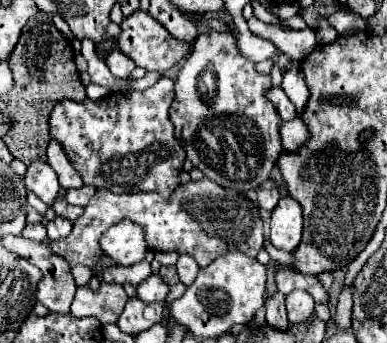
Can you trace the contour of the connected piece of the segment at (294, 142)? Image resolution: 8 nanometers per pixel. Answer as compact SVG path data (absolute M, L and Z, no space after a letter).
M294 118L290 122L282 120L280 138L282 138L282 146L286 150L298 150L308 140L308 130L306 130L306 126L302 126L302 122L298 122L298 118Z

